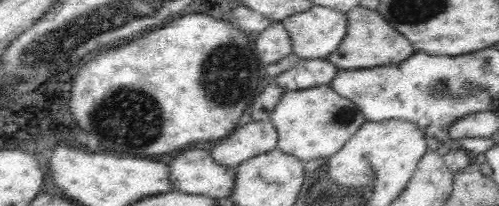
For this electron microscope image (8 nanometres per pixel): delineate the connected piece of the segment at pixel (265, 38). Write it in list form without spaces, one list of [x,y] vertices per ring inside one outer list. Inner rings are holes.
[[[272,24],[260,36],[256,36],[254,42],[256,42],[254,52],[256,56],[260,56],[264,64],[278,62],[281,58],[293,53],[290,35],[283,24]]]

